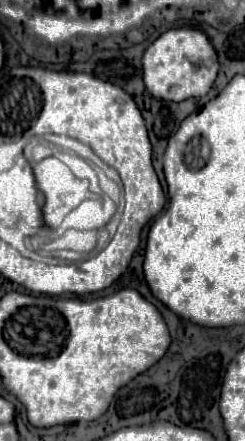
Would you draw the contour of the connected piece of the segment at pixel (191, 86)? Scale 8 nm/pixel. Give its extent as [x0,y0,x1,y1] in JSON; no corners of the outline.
[143,28,219,102]

